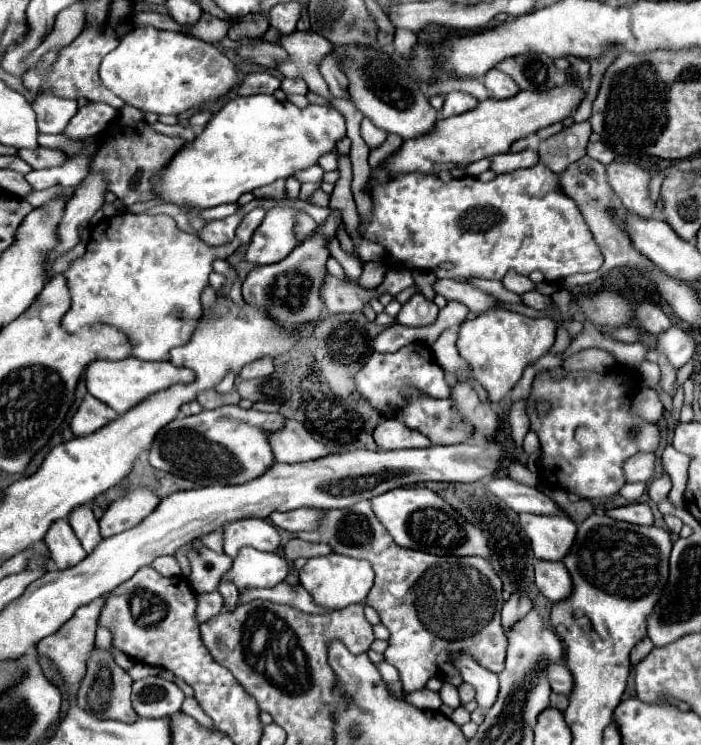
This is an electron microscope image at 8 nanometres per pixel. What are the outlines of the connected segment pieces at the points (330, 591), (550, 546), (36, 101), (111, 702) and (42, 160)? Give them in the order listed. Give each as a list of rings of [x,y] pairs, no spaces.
[[[347,556],[309,558],[299,572],[299,582],[315,598],[315,602],[319,602],[325,608],[345,608],[349,604],[363,602],[373,586],[373,578],[375,572],[371,570],[371,564],[367,564],[367,560],[347,558]]]
[[[519,514],[521,526],[527,532],[535,558],[563,560],[563,554],[575,540],[577,524],[567,516],[541,516],[541,514]]]
[[[41,90],[33,98],[33,110],[37,114],[37,130],[41,134],[61,134],[67,122],[77,114],[77,102],[49,94]]]
[[[95,646],[91,650],[91,656],[87,658],[87,672],[83,680],[79,682],[77,690],[77,704],[95,714],[97,718],[111,718],[111,720],[123,720],[123,722],[135,722],[135,710],[131,710],[131,676],[119,668],[111,656],[111,652]]]
[[[33,148],[33,150],[19,150],[19,156],[33,168],[33,170],[41,170],[41,168],[51,168],[51,166],[59,166],[59,162],[63,162],[65,154],[51,150],[51,148]]]

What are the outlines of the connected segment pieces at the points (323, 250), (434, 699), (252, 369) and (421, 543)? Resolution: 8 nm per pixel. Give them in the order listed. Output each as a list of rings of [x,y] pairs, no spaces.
[[[333,212],[333,216],[327,220],[327,224],[319,226],[315,236],[307,238],[301,246],[297,246],[285,260],[281,260],[277,264],[253,268],[247,276],[247,280],[243,282],[245,302],[265,308],[283,326],[301,326],[303,322],[319,318],[323,312],[323,302],[319,302],[319,286],[323,282],[325,262],[329,258],[327,242],[331,238],[335,238],[339,220],[341,220],[341,214]]]
[[[421,688],[413,694],[407,694],[405,700],[421,710],[439,710],[439,706],[443,704],[439,698],[439,692],[431,692],[429,688]]]
[[[263,358],[259,362],[251,362],[251,366],[245,366],[239,374],[241,380],[253,380],[253,378],[261,378],[261,376],[269,376],[273,372],[273,360],[271,358]]]
[[[399,488],[379,494],[371,500],[373,514],[389,530],[393,540],[411,550],[423,550],[429,554],[453,554],[453,556],[483,556],[489,558],[487,538],[477,526],[471,526],[461,514],[455,514],[447,502],[443,502],[429,488]]]

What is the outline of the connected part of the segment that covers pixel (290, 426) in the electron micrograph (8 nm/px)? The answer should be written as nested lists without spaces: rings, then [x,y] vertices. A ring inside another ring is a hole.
[[[285,418],[283,426],[269,434],[269,444],[277,462],[305,462],[313,458],[323,458],[329,450],[317,442],[307,428],[291,418]]]

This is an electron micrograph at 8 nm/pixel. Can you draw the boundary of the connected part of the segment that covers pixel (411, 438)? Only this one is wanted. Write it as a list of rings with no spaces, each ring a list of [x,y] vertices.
[[[399,418],[383,420],[375,432],[373,438],[381,450],[399,450],[399,448],[427,448],[431,442],[419,432],[407,428]]]

